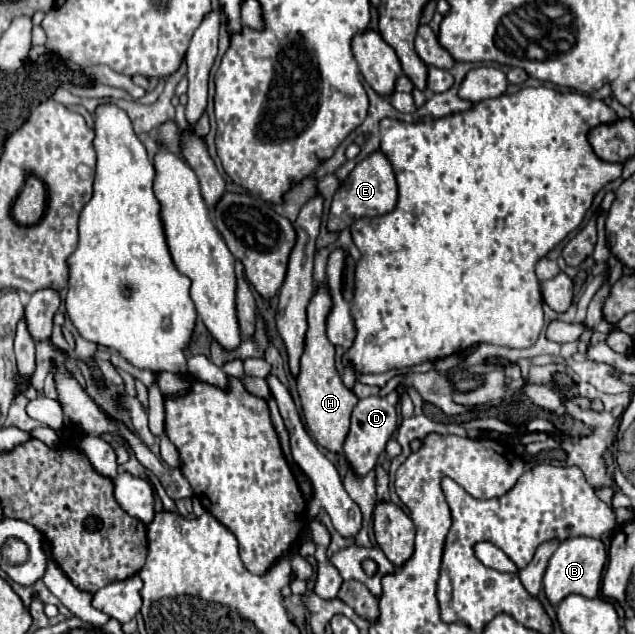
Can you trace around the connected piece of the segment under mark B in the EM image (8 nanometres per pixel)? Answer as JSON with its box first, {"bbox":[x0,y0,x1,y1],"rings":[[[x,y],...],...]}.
{"bbox":[543,536,607,606],"rings":[[[575,536],[561,542],[555,554],[549,558],[549,566],[543,576],[543,588],[549,602],[557,606],[569,594],[581,594],[587,598],[599,596],[605,564],[607,564],[607,550],[605,550],[603,540],[589,538],[589,536]]]}

